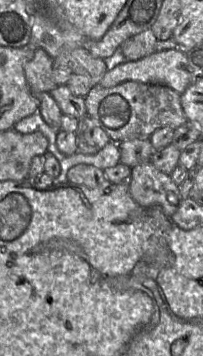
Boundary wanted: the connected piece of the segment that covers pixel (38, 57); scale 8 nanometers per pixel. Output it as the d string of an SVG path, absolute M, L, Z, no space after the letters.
M35 48L33 58L24 67L25 77L33 94L51 92L57 85L52 79L53 59L41 48Z

